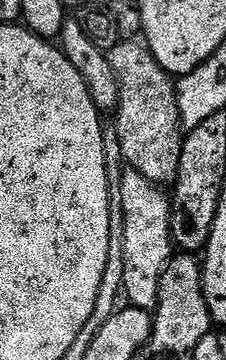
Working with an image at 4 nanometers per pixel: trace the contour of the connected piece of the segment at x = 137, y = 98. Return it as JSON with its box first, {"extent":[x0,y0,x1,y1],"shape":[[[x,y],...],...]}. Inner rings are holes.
{"extent":[107,41,186,185],"shape":[[[122,41],[113,51],[107,52],[107,57],[114,69],[114,77],[118,81],[120,90],[120,105],[118,114],[115,116],[117,117],[116,131],[120,134],[120,151],[128,162],[127,166],[133,171],[142,173],[142,177],[146,177],[157,185],[175,184],[186,131],[180,121],[176,83],[173,76],[164,71],[162,65],[158,65],[152,52],[140,41]]]}

